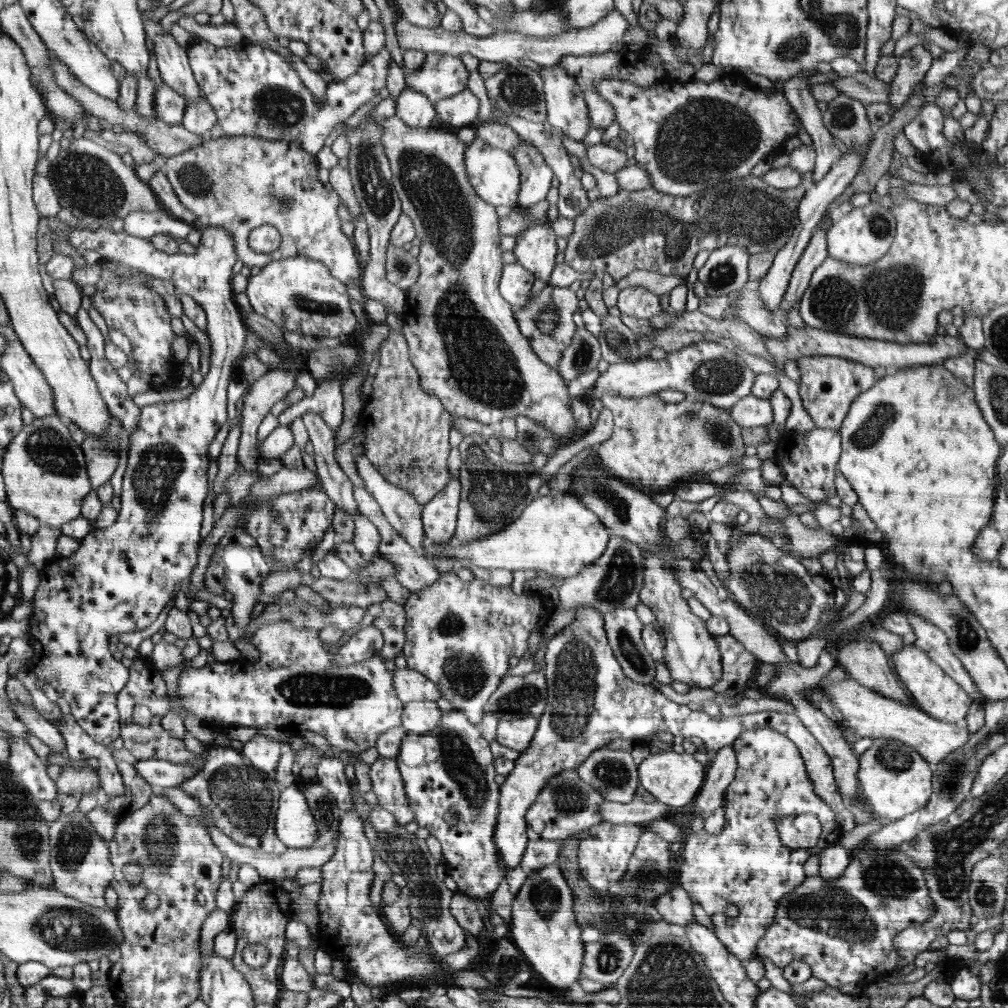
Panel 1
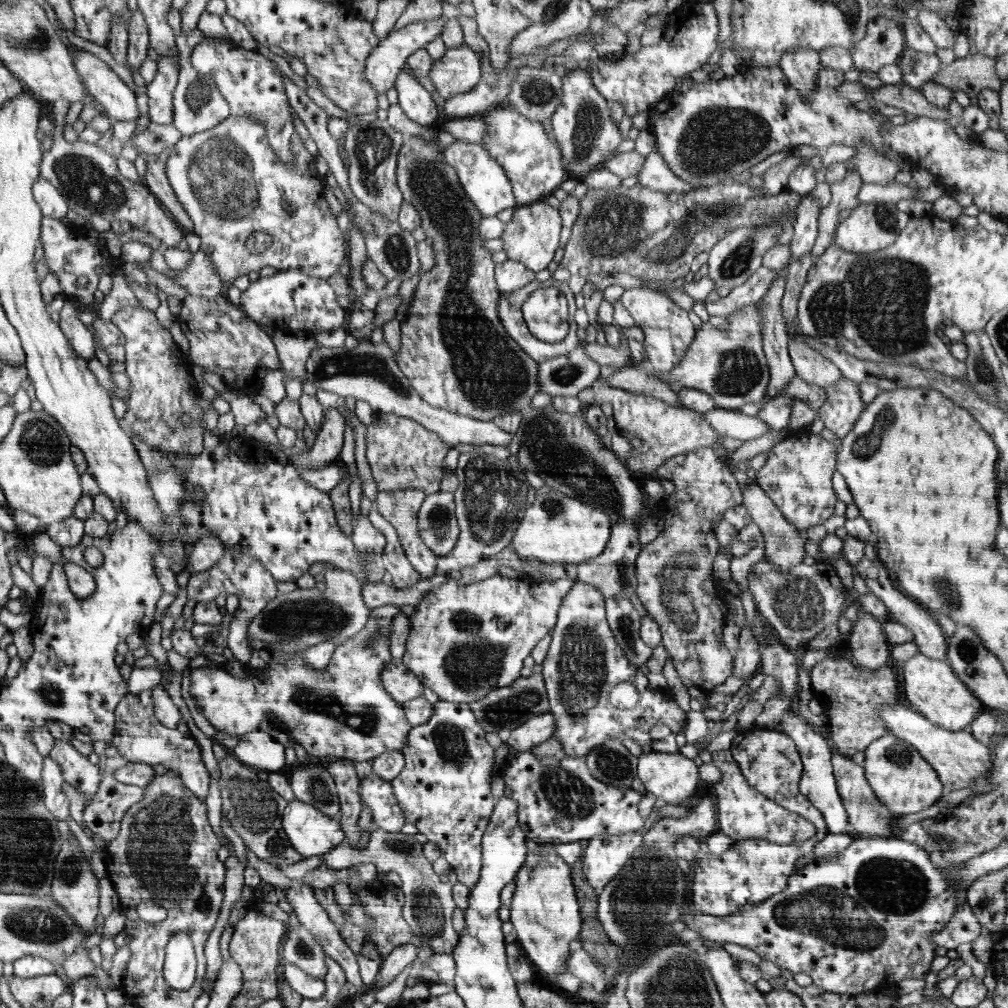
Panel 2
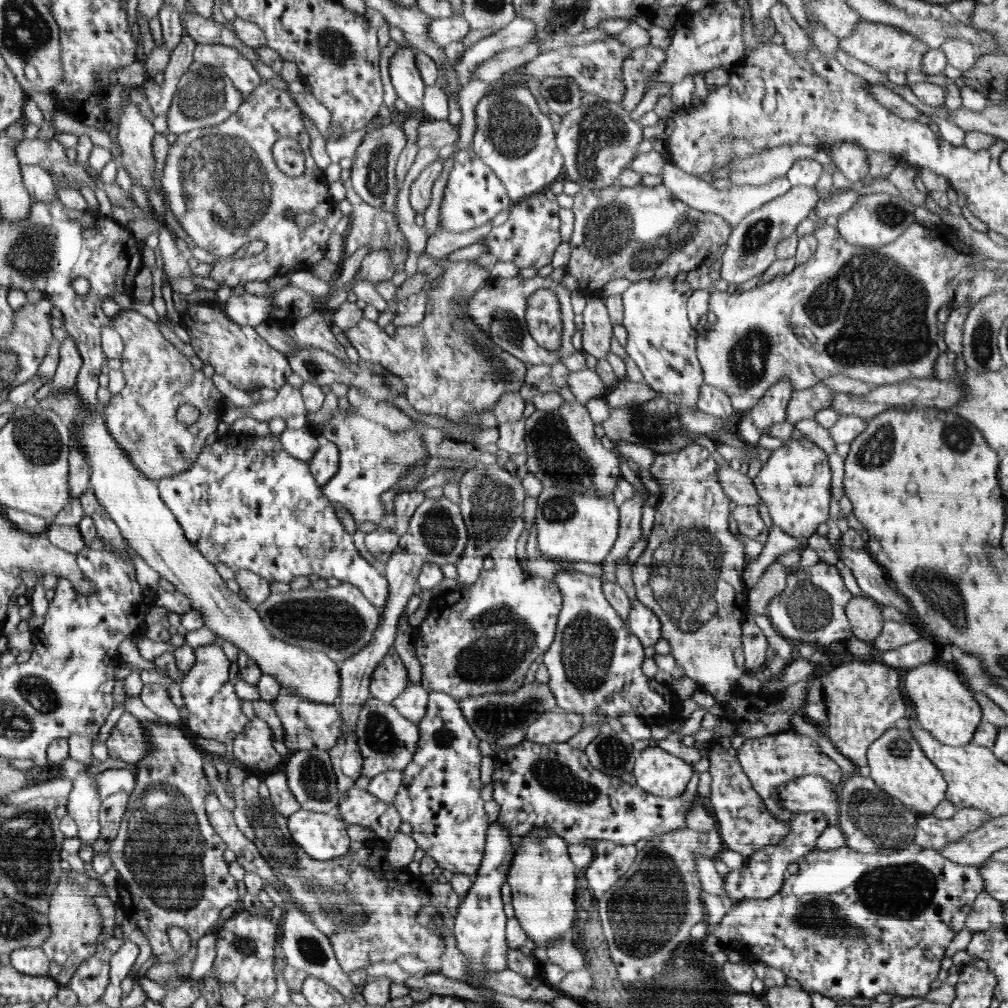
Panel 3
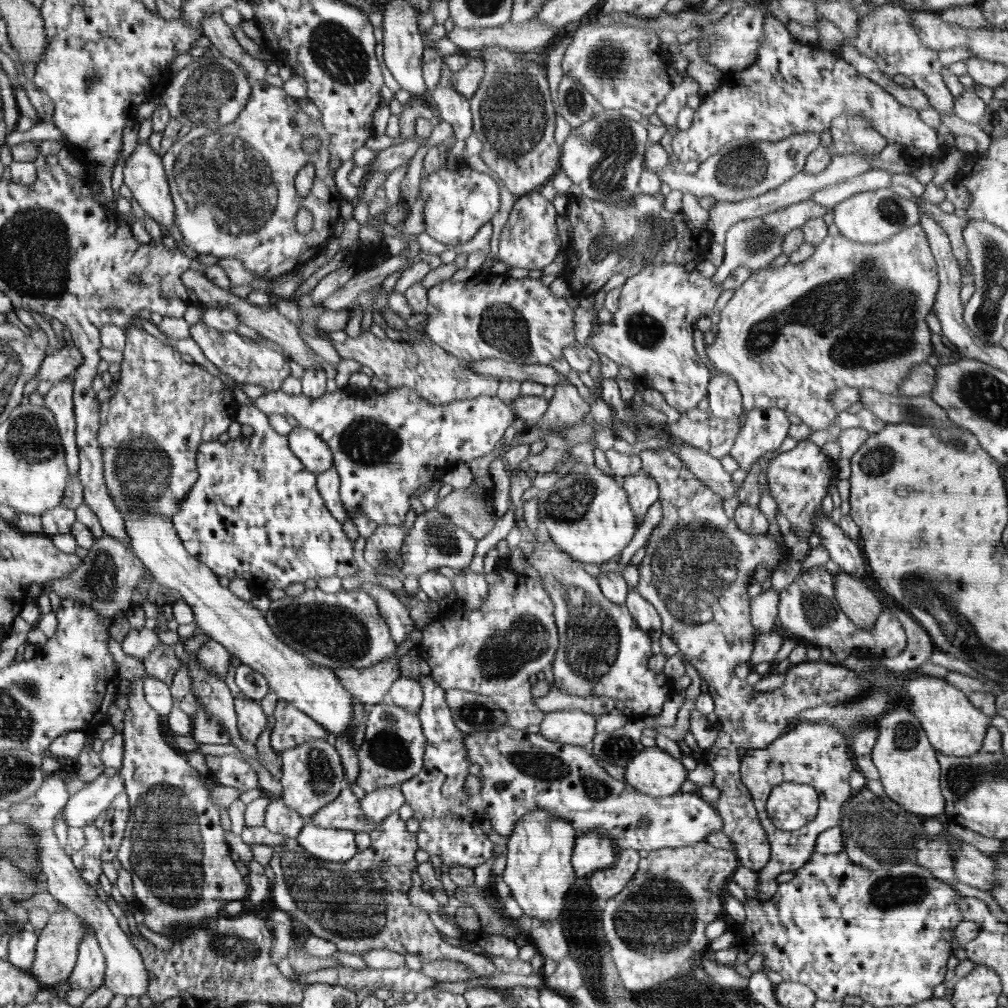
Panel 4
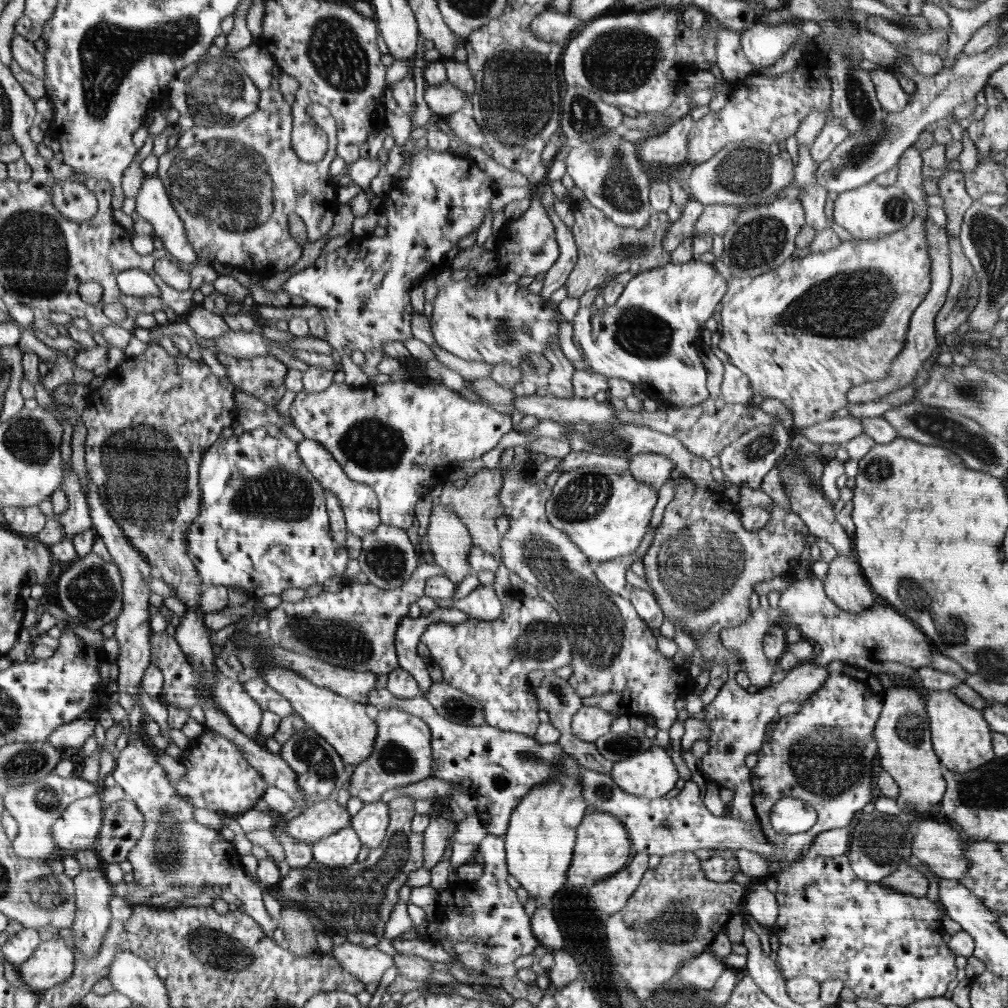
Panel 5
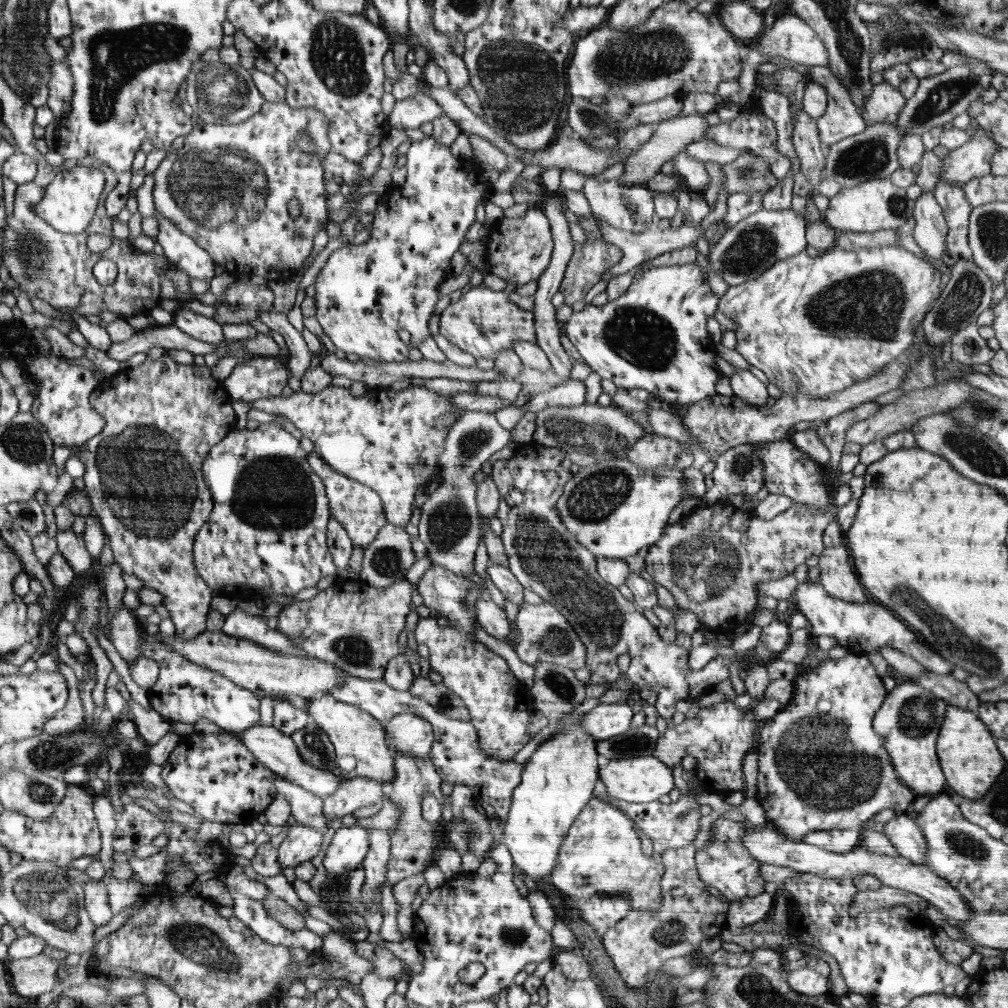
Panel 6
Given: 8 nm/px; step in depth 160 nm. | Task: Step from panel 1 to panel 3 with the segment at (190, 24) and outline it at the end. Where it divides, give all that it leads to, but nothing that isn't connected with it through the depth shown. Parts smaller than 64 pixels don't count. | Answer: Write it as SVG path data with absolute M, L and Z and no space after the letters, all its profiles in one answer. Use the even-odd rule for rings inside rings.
M193 61L180 77L176 92L167 112L167 129L182 135L198 128L216 127L234 114L243 103L244 97L236 90L223 70L210 68Z

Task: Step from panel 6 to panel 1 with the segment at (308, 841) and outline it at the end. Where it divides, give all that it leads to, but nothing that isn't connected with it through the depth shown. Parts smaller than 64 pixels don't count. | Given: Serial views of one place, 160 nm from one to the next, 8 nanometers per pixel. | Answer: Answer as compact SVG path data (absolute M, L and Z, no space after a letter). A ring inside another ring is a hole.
M379 757L370 765L369 776L379 805L389 810L400 826L415 820L396 760Z

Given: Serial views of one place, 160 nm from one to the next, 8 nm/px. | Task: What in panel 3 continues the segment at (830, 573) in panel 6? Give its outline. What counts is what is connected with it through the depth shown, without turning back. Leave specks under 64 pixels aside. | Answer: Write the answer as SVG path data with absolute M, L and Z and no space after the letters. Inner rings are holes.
M852 595L846 604L845 614L850 622L851 632L859 642L874 646L874 641L880 636L883 628L881 607L864 595Z

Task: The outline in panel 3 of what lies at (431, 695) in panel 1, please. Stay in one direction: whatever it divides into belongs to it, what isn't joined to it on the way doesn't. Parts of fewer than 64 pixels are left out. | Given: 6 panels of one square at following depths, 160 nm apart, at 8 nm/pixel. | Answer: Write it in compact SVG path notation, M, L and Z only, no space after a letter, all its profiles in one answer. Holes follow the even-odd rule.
M393 647L370 675L368 690L370 697L383 703L391 703L404 693L410 684L407 670Z

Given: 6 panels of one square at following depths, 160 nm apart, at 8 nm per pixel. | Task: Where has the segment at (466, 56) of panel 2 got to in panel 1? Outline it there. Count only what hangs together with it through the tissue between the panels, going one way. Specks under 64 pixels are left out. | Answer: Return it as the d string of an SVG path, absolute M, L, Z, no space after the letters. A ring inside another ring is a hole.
M427 53L420 68L408 71L405 76L405 86L421 91L435 105L439 100L448 98L457 92L466 90L469 72L459 56L442 53Z

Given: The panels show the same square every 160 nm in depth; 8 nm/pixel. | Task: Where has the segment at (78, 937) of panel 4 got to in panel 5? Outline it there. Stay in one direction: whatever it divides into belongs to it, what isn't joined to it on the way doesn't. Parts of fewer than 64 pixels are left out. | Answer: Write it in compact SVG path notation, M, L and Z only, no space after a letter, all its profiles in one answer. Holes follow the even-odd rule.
M60 935L51 940L40 941L34 954L17 966L17 972L25 987L37 993L48 992L60 985L76 968L76 954Z

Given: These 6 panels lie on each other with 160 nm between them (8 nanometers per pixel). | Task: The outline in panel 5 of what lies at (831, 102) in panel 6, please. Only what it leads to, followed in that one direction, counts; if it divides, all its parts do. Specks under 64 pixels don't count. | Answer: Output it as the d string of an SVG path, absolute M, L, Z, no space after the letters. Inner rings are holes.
M834 117L831 120L826 120L826 125L822 127L820 135L810 146L810 157L820 165L849 135L850 133L846 131L841 118Z

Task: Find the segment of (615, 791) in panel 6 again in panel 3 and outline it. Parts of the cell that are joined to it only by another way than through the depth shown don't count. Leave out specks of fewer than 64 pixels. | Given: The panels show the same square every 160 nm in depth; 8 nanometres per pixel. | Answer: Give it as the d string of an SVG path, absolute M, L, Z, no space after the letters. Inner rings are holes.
M647 747L633 766L637 785L648 794L680 797L692 778L693 767L662 748Z

